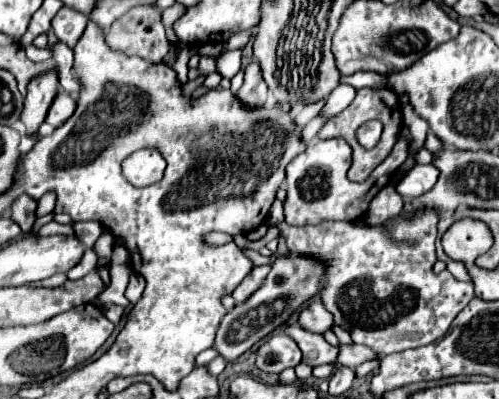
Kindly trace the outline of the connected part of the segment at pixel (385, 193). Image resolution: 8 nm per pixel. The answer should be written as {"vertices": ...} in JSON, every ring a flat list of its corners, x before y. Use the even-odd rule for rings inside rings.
{"vertices":[[387,185,385,189,381,189,375,199,371,201,371,207,365,215,365,221,367,225,381,225,385,223,387,219,391,219,393,215,401,213,404,206,404,199,393,185],[393,199,395,199,395,205,393,205]]}

